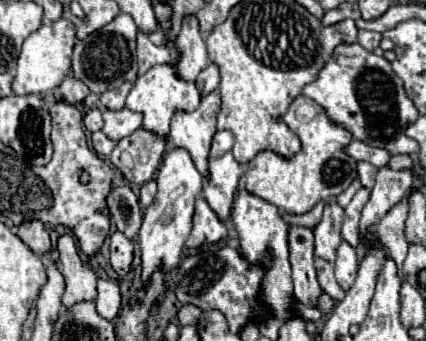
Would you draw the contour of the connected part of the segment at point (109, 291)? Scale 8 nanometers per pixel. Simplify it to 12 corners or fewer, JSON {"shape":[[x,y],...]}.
{"shape":[[98,281],[96,309],[104,319],[120,311],[120,291],[114,281]]}

